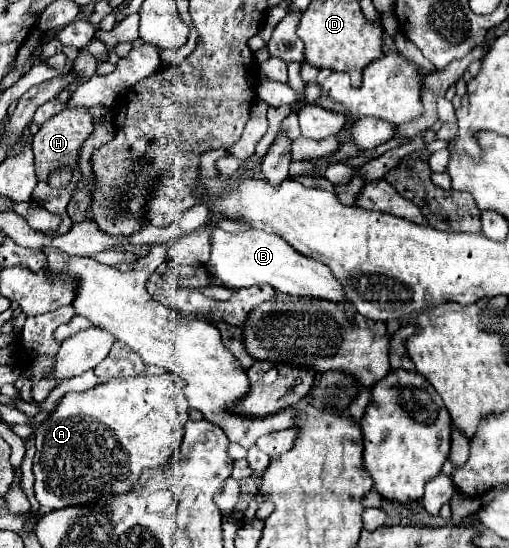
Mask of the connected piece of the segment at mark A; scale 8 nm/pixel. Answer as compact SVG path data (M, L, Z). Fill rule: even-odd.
M169 371L161 373L161 375L137 375L137 377L113 377L105 383L95 385L93 389L81 391L81 393L67 393L63 395L63 399L59 399L57 409L37 427L35 431L35 447L37 453L33 457L33 473L35 473L35 497L39 501L39 505L47 511L51 509L61 509L61 507L69 507L69 505L83 505L83 503L91 503L97 501L101 495L109 493L109 491L127 491L135 481L137 475L141 473L143 467L157 467L163 465L165 461L177 459L179 457L179 443L183 437L183 425L189 419L190 406L183 392L185 380Z

